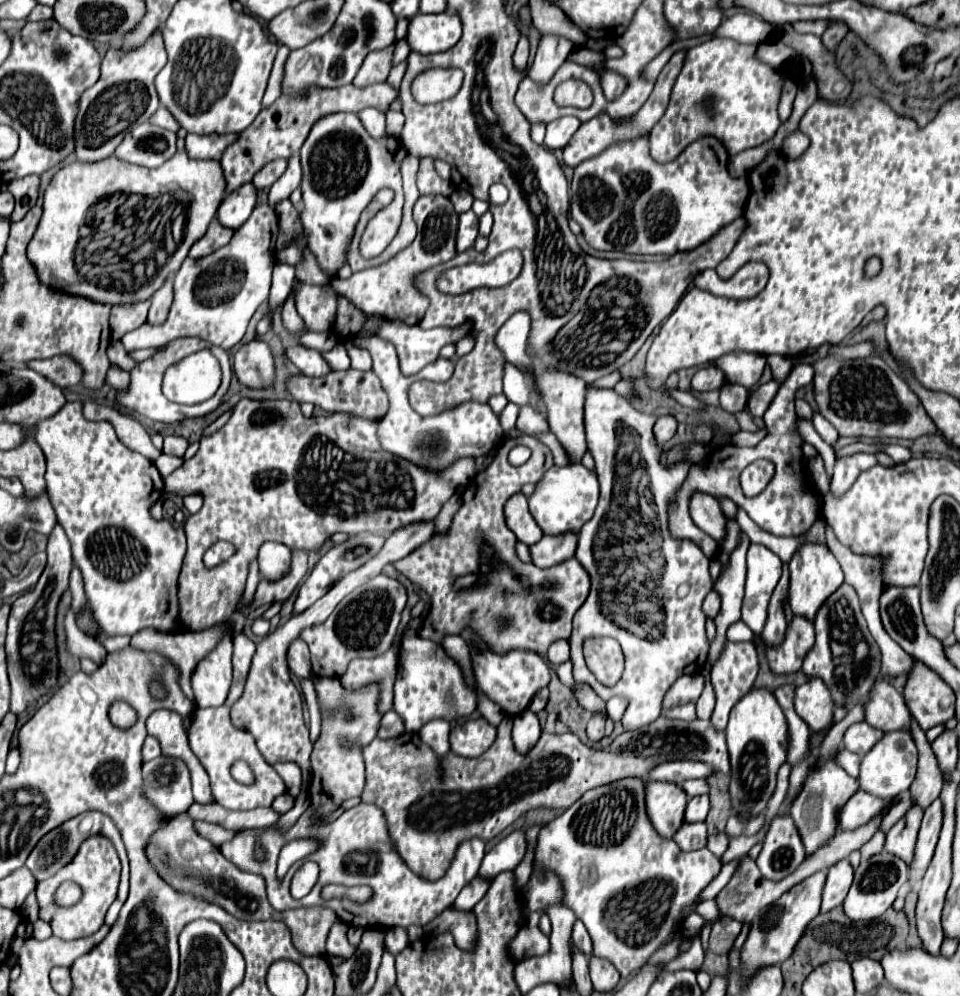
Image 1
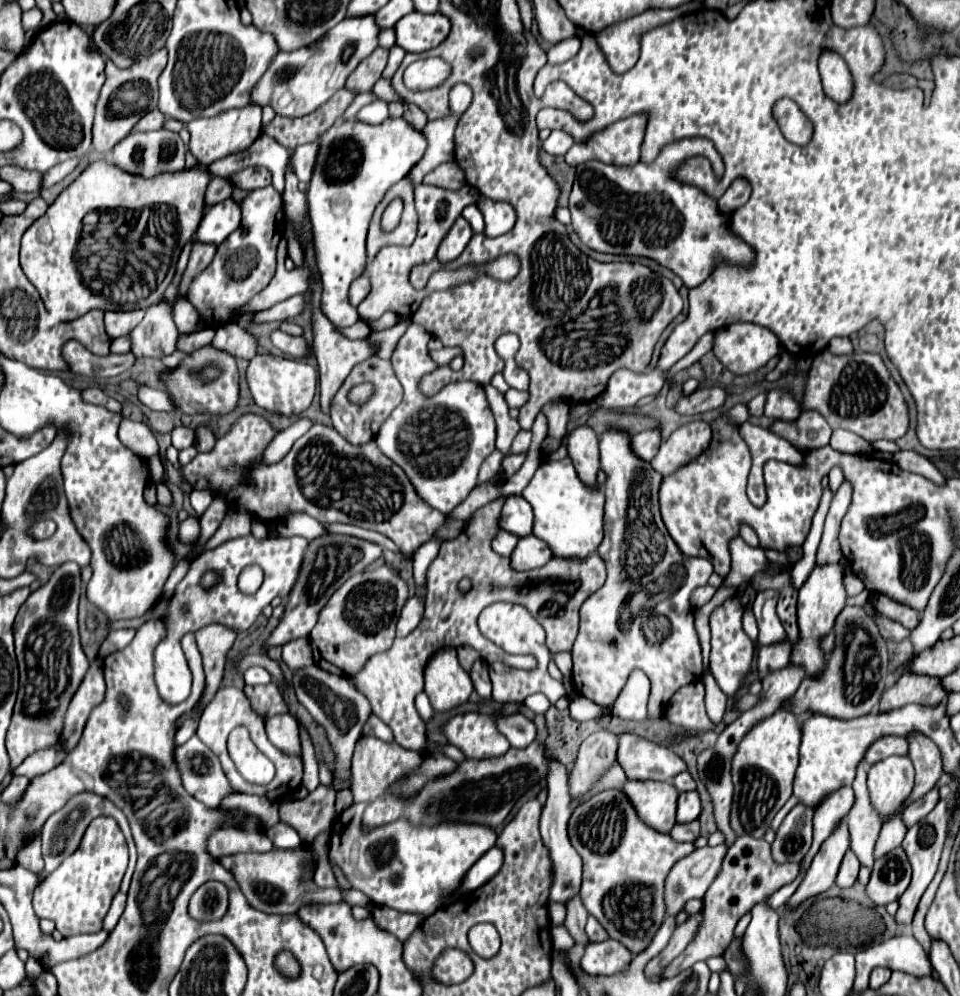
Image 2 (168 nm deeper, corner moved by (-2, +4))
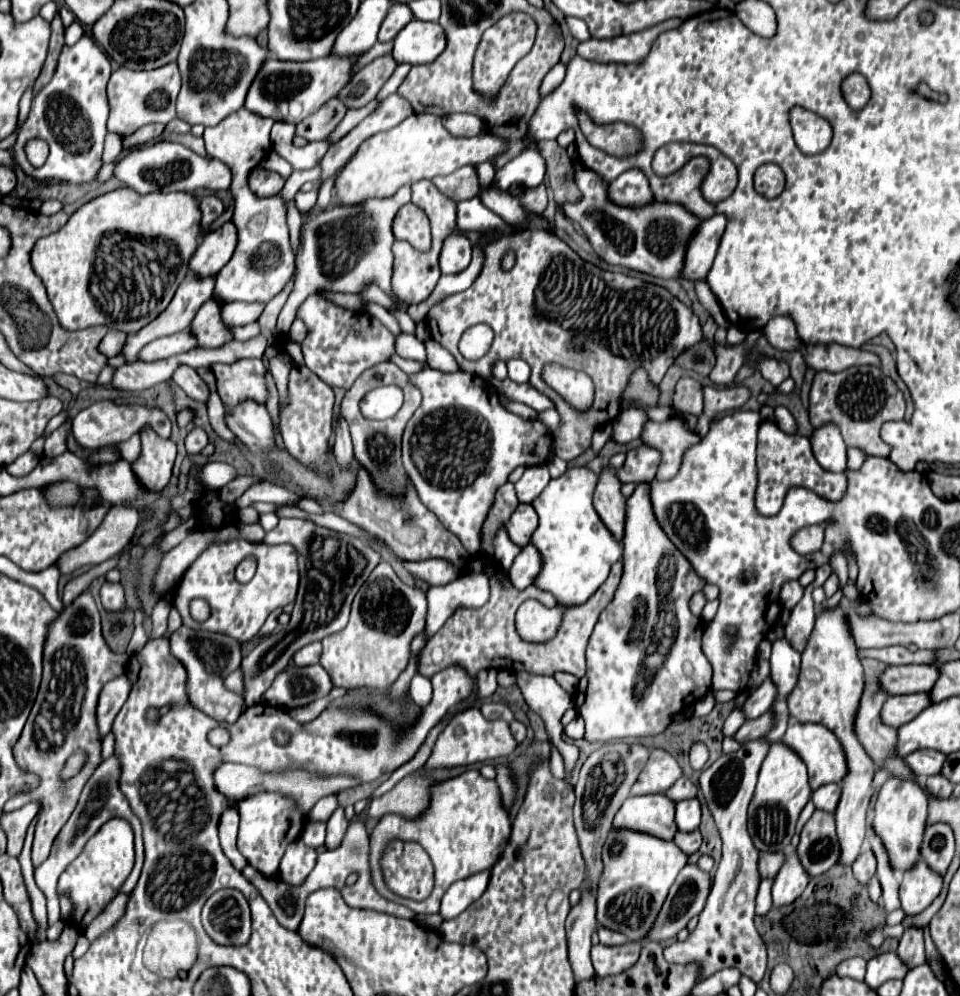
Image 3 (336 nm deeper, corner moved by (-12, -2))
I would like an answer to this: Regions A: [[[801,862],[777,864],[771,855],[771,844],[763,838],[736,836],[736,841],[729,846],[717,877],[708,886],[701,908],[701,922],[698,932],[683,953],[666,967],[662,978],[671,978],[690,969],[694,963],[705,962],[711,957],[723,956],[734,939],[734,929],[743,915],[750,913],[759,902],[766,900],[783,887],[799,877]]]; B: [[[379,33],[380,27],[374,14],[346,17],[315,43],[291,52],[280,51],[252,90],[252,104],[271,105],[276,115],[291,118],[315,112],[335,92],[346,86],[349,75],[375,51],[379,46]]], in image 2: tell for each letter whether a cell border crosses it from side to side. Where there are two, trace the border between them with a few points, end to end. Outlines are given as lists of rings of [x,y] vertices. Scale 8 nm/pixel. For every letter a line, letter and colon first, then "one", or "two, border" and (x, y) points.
A: one
B: one

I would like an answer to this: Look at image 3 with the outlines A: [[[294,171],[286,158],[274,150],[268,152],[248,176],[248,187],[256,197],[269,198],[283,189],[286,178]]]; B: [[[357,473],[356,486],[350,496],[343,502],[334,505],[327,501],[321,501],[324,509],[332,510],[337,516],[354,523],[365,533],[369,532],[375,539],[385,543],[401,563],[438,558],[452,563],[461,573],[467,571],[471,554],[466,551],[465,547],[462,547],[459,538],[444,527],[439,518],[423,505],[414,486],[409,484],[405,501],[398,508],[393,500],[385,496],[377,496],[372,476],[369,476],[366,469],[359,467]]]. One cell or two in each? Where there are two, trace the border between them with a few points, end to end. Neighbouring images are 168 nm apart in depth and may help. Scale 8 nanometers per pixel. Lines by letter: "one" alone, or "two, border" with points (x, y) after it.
A: two, border (257, 167), (274, 170), (285, 178)
B: one

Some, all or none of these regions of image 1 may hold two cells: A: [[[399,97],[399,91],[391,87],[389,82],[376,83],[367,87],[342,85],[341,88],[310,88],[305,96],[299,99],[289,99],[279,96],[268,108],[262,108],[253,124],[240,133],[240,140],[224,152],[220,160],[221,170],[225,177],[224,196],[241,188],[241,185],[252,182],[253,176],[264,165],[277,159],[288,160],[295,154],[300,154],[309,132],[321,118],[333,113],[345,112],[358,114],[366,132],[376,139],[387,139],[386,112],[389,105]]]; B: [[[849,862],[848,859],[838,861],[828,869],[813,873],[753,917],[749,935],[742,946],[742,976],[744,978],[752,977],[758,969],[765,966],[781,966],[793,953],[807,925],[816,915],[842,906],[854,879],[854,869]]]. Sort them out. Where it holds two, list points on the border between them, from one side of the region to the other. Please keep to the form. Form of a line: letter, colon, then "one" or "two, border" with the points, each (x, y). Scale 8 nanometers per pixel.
A: two, border (385, 112), (378, 108), (367, 106), (359, 114)
B: two, border (828, 869), (821, 891), (820, 911)

